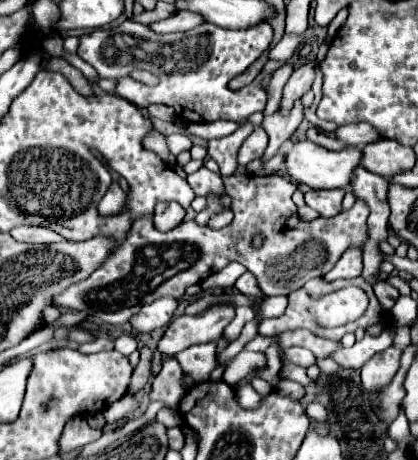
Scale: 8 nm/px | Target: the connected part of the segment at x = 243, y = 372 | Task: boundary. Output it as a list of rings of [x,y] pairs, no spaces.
[[[241,350],[241,352],[229,362],[222,379],[227,384],[233,386],[244,377],[249,376],[249,372],[251,372],[255,366],[261,368],[261,366],[265,366],[265,364],[267,364],[265,354]]]

